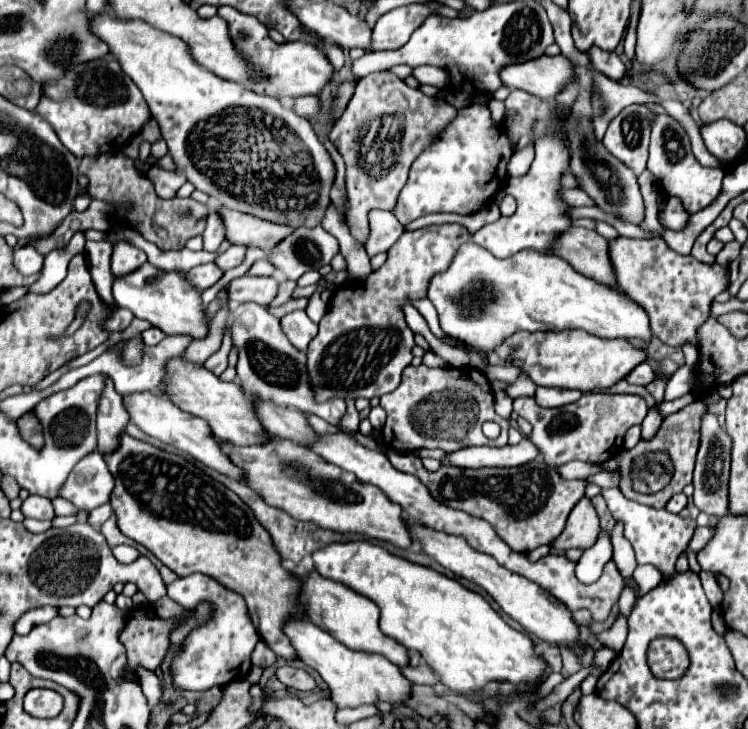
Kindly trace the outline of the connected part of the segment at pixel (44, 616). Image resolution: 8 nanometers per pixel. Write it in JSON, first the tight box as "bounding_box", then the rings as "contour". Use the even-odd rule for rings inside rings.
{"bounding_box":[15,606,75,634],"contour":[[[41,606],[41,608],[27,610],[27,612],[15,622],[15,634],[29,634],[35,626],[53,620],[57,614],[61,614],[61,616],[71,616],[71,614],[75,614],[75,608],[73,608],[73,606],[63,606],[63,608]]]}

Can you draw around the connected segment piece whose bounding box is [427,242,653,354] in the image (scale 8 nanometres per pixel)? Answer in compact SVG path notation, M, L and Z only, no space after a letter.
M465 242L461 246L461 250L455 254L449 270L433 276L427 298L433 302L433 306L439 314L441 328L447 334L461 338L463 342L483 350L485 354L493 352L503 340L507 340L517 330L559 332L559 330L579 328L579 330L585 330L585 332L601 336L601 338L631 340L635 336L643 342L651 342L651 338L653 338L649 314L641 304L637 304L625 292L621 292L613 286L607 286L589 276L583 276L563 258L557 258L555 254L537 252L537 250L521 250L515 256L501 260L477 244Z

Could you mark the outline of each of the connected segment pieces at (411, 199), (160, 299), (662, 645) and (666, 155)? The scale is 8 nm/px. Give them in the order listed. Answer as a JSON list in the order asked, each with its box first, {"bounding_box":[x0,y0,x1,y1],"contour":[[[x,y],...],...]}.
[{"bounding_box":[392,104,513,224],"contour":[[[481,104],[465,106],[459,110],[449,128],[441,132],[441,136],[413,162],[409,180],[401,190],[399,202],[392,212],[401,224],[409,224],[431,212],[477,212],[487,204],[491,194],[503,188],[503,184],[487,182],[501,174],[511,154],[513,150],[507,134],[499,126],[491,124],[489,108]]]},{"bounding_box":[113,262,207,338],"contour":[[[145,262],[137,270],[113,278],[113,298],[117,306],[129,308],[137,318],[149,320],[165,334],[191,334],[193,338],[207,334],[201,292],[195,290],[193,294],[193,288],[177,272],[163,272]]]},{"bounding_box":[647,638,689,680],"contour":[[[655,638],[647,650],[647,664],[649,670],[663,680],[677,680],[681,678],[689,666],[689,652],[677,638]]]},{"bounding_box":[647,114,723,214],"contour":[[[657,114],[655,120],[653,120],[647,166],[657,176],[659,188],[667,196],[679,196],[683,206],[689,210],[689,214],[695,214],[697,210],[701,210],[707,204],[711,204],[717,198],[717,194],[721,192],[723,172],[721,170],[713,170],[713,168],[703,168],[693,158],[689,136],[681,128],[681,124],[677,120],[673,120],[671,116],[667,116],[667,114]]]}]

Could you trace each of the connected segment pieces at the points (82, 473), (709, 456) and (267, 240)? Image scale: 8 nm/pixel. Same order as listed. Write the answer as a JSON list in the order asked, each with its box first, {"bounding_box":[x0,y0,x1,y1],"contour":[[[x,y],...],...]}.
[{"bounding_box":[59,452,115,510],"contour":[[[93,452],[75,466],[59,496],[71,500],[77,508],[93,510],[109,502],[113,486],[115,480],[105,464],[105,458],[99,452]]]},{"bounding_box":[693,412,731,516],"contour":[[[709,412],[705,414],[705,422],[701,424],[701,446],[697,454],[695,474],[693,474],[693,502],[707,516],[727,516],[729,514],[729,452],[731,438],[717,424],[717,418]]]},{"bounding_box":[217,206,293,250],"contour":[[[219,206],[217,212],[219,212],[221,220],[223,220],[225,240],[229,244],[269,250],[277,242],[281,242],[281,238],[285,238],[285,236],[289,236],[293,232],[287,226],[277,226],[273,222],[253,218],[251,214],[241,214],[241,212],[229,210],[225,206]]]}]

